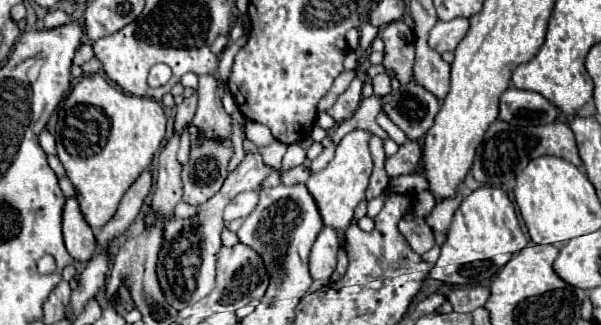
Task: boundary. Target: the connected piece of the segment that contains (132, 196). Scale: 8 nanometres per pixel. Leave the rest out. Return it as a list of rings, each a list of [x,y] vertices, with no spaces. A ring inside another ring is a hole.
[[[147,169],[127,189],[127,193],[123,195],[123,199],[119,203],[119,209],[113,215],[113,219],[101,231],[97,231],[97,245],[105,245],[107,241],[119,237],[137,219],[137,215],[141,213],[145,197],[149,195],[149,191],[151,191],[151,171]]]

